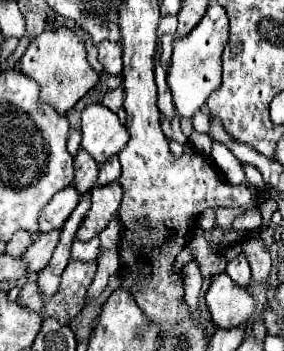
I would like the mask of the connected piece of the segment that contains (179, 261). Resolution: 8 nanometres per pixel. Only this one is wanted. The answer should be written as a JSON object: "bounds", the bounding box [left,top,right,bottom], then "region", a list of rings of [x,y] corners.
{"bounds":[174,247,193,278],"region":[[[185,247],[177,256],[174,265],[174,275],[178,278],[181,278],[181,271],[183,266],[193,260],[193,254],[191,254],[191,250],[188,247]]]}

